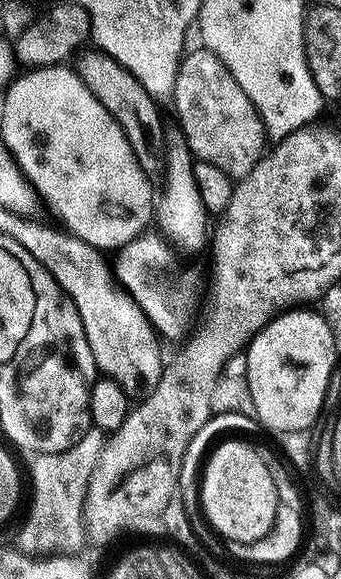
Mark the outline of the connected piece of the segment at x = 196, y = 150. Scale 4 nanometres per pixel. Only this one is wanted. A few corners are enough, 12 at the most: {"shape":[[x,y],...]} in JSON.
{"shape":[[190,50],[171,101],[194,160],[236,181],[267,150],[251,98]]}

